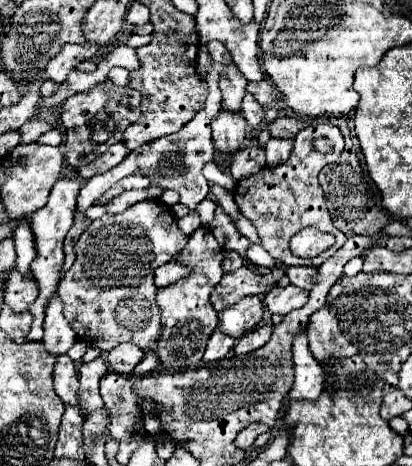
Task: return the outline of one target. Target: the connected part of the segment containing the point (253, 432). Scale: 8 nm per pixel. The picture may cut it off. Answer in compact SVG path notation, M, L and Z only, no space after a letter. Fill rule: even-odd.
M252 423L252 425L248 425L246 429L242 429L242 431L238 433L238 437L236 437L234 443L236 443L240 449L248 449L248 447L254 443L254 439L256 439L260 433L266 433L266 431L270 431L268 425Z

